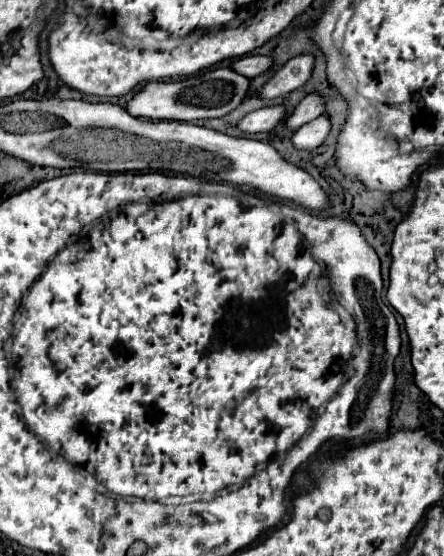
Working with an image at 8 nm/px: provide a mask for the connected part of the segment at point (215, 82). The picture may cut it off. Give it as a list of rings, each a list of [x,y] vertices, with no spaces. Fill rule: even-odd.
[[[230,67],[210,69],[196,77],[172,81],[172,83],[148,83],[128,103],[128,113],[146,119],[168,119],[168,121],[200,121],[224,117],[234,111],[250,91],[250,79],[236,73]]]

